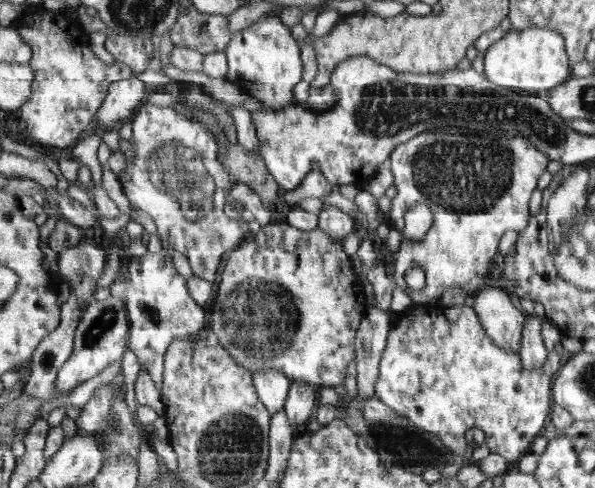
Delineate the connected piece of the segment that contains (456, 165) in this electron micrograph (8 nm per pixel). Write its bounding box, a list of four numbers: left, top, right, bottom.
[389,127,548,304]

